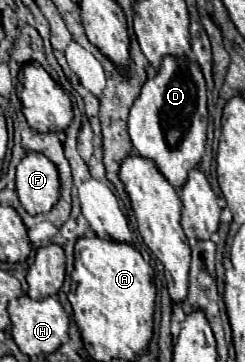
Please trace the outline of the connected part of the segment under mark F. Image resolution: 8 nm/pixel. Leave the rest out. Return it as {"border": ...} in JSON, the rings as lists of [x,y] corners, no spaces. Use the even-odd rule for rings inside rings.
{"border":[[[28,151],[16,167],[16,191],[30,215],[48,213],[60,199],[60,177],[56,165],[38,151]]]}

